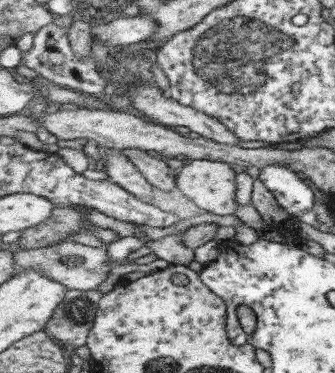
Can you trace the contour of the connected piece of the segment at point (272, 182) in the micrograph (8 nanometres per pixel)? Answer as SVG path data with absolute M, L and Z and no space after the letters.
M259 167L258 177L289 216L296 218L300 211L313 209L316 201L313 190L288 167Z

